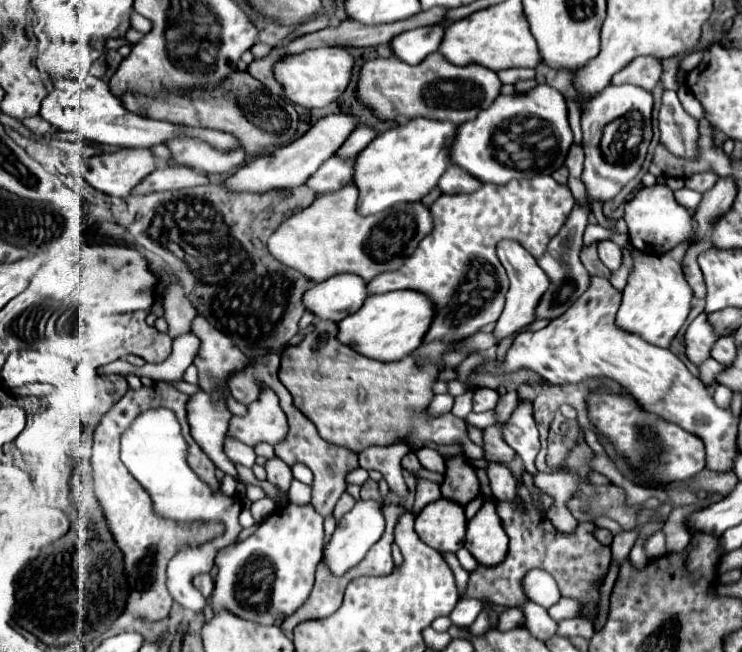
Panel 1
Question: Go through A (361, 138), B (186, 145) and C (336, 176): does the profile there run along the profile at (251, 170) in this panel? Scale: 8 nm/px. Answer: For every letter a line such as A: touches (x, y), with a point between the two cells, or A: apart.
A: touches (346, 138)
B: touches (236, 168)
C: touches (319, 167)

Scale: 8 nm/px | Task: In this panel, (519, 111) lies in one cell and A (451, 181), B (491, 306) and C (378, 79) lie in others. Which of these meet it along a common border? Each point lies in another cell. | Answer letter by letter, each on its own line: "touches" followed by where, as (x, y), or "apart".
A: touches (468, 172)
B: touches (517, 178)
C: touches (479, 112)

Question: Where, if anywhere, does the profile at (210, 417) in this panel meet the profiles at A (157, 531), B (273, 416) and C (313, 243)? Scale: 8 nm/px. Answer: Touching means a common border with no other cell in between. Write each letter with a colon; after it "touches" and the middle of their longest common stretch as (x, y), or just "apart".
A: touches (193, 437)
B: touches (228, 426)
C: apart

